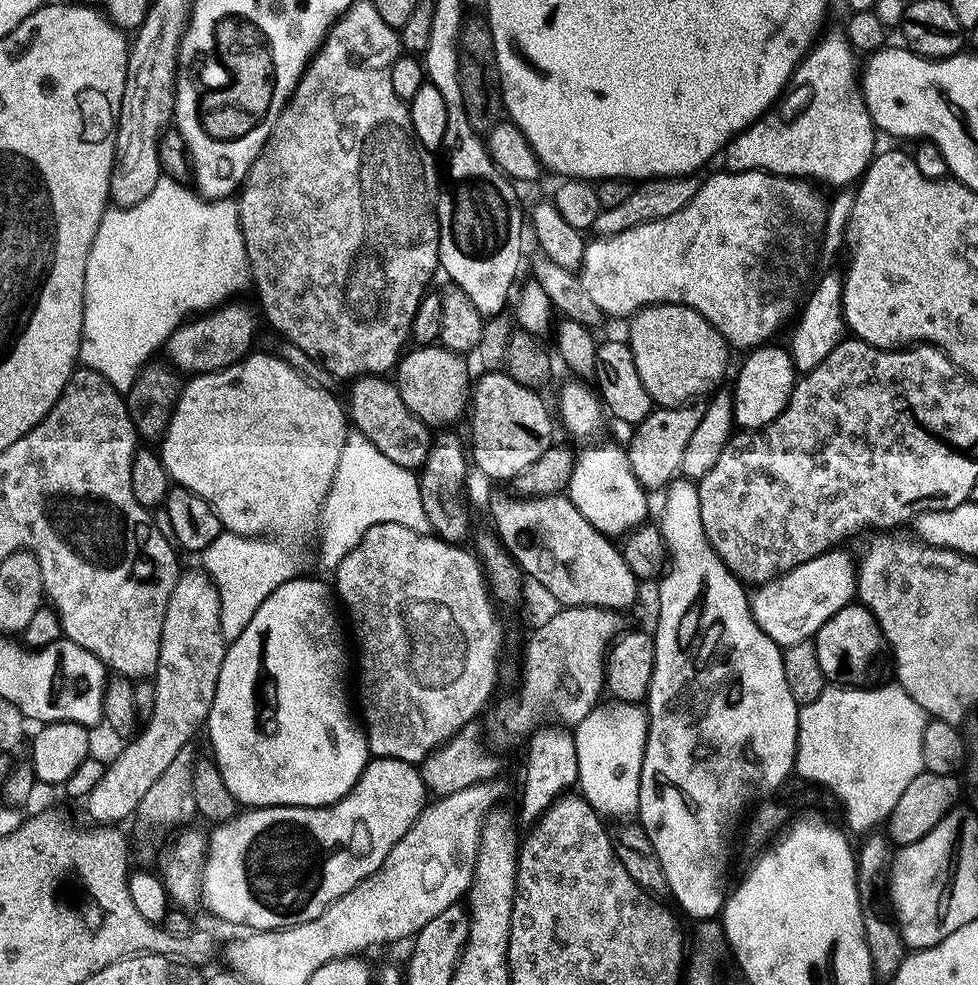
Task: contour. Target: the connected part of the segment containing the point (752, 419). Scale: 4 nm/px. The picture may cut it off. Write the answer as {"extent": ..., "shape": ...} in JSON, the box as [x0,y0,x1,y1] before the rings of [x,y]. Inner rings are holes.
{"extent":[732,346,798,430],"shape":[[[757,346],[747,353],[748,356],[740,364],[740,373],[736,376],[734,399],[732,401],[732,419],[740,430],[762,430],[786,406],[792,388],[798,379],[796,363],[792,361],[792,353],[787,347],[768,348]]]}

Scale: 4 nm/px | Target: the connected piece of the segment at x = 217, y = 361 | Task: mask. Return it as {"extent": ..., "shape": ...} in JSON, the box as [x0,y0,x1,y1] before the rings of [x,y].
{"extent":[166,302,257,374],"shape":[[[225,302],[174,329],[166,341],[167,363],[180,374],[199,374],[228,368],[249,355],[253,351],[252,339],[256,336],[257,313],[236,303],[240,302]]]}

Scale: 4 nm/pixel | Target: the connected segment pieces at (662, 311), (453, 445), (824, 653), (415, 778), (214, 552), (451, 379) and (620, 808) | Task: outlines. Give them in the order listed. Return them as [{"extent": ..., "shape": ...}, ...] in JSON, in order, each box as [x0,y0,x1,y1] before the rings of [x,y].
[{"extent":[626,304,729,408],"shape":[[[685,304],[645,305],[631,317],[629,323],[630,332],[626,338],[634,354],[638,376],[657,407],[676,408],[679,404],[689,403],[693,398],[700,398],[703,392],[711,393],[717,387],[715,384],[723,378],[724,371],[728,368],[729,345],[724,335],[712,323],[692,308]]]},{"extent":[418,428,470,546],"shape":[[[444,428],[433,435],[427,460],[420,470],[418,479],[422,508],[426,513],[427,521],[430,522],[432,532],[440,540],[460,546],[470,532],[470,512],[462,490],[470,466],[465,445],[463,448],[459,436],[452,431],[454,430]]]},{"extent":[814,606,882,686],"shape":[[[849,606],[826,621],[814,637],[818,666],[829,681],[841,685],[864,686],[876,672],[876,659],[882,652],[882,637],[876,617],[863,606]]]},{"extent":[200,757,428,932],"shape":[[[373,757],[369,759],[368,764],[360,775],[358,782],[354,787],[333,804],[324,805],[320,808],[314,807],[294,807],[292,805],[272,805],[268,808],[250,808],[237,813],[231,820],[217,823],[213,832],[208,836],[208,853],[202,872],[202,892],[200,897],[201,905],[206,906],[215,919],[228,921],[238,928],[257,932],[269,932],[271,930],[280,930],[290,928],[294,925],[300,925],[310,920],[314,920],[324,913],[325,910],[335,900],[352,890],[360,881],[366,879],[377,869],[382,867],[390,850],[413,826],[419,814],[428,804],[428,789],[423,782],[421,771],[413,764],[402,762],[400,759],[386,759],[384,757]]]},{"extent":[202,530,297,618],"shape":[[[224,530],[202,553],[203,569],[212,577],[220,591],[220,606],[225,613],[247,618],[278,586],[297,575],[296,556],[287,552],[276,538],[239,536]]]},{"extent":[394,344,470,427],"shape":[[[440,344],[419,345],[417,352],[405,351],[394,369],[394,383],[402,401],[429,427],[452,426],[470,408],[470,380],[466,358]]]},{"extent":[573,701,648,816],"shape":[[[620,701],[608,704],[610,706],[606,702],[597,705],[592,713],[573,727],[578,768],[577,785],[587,803],[601,815],[606,816],[608,812],[616,816],[635,815],[638,810],[644,746],[648,741],[648,713],[637,704]]]}]

